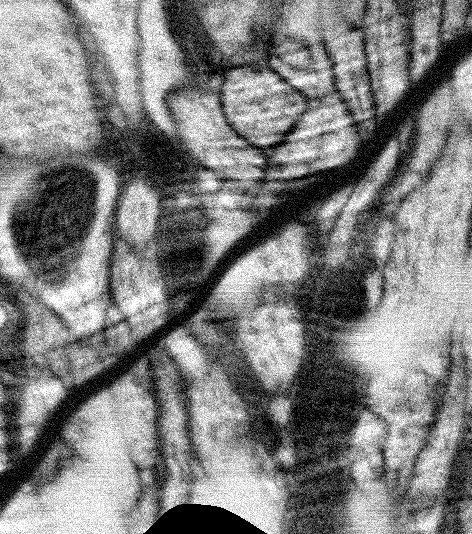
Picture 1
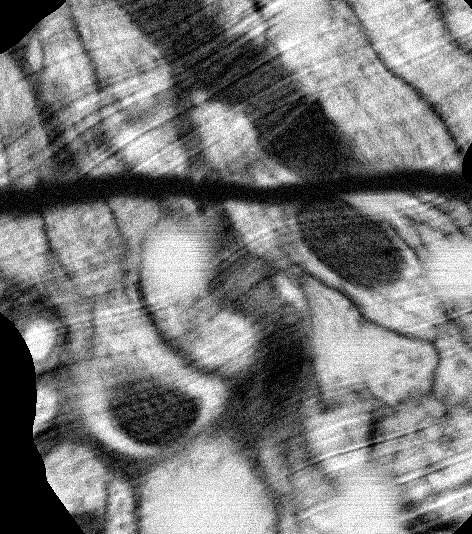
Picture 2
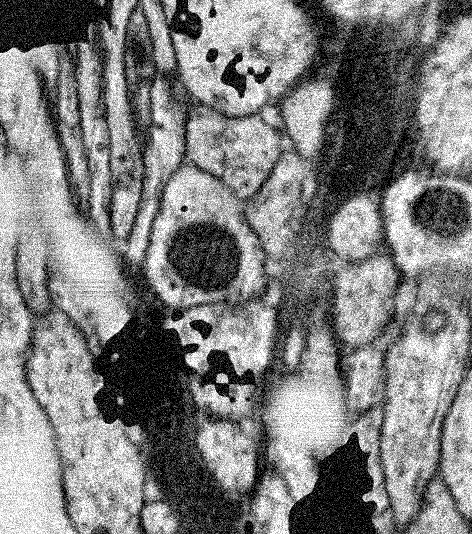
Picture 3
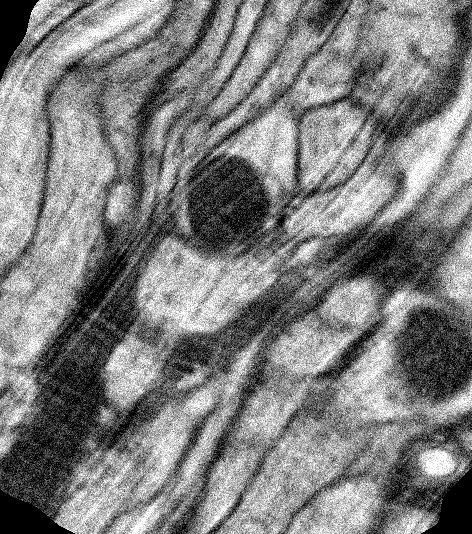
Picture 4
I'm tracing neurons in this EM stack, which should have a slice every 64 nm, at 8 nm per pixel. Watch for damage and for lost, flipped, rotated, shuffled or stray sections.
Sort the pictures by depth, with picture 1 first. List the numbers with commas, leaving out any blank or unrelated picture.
1, 4, 2, 3

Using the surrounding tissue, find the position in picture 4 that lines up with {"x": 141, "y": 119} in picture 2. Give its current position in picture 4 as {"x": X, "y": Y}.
{"x": 146, "y": 457}

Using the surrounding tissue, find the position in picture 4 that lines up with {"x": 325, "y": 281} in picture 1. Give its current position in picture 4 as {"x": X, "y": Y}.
{"x": 124, "y": 284}

